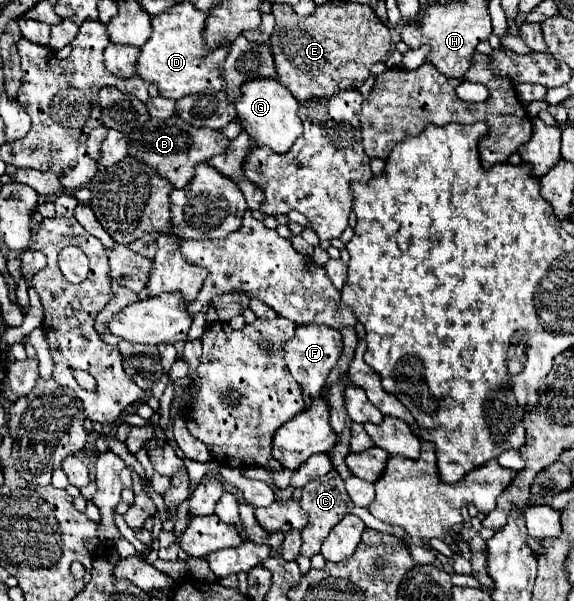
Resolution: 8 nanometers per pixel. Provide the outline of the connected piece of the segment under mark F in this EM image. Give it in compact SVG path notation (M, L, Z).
M297 325L295 329L295 337L291 341L287 341L283 345L285 351L285 361L287 361L287 369L291 371L291 375L295 377L295 381L301 387L303 399L305 399L305 409L309 407L309 403L319 397L327 375L331 373L331 369L335 367L339 355L341 355L341 333L329 327L315 327L315 325Z

